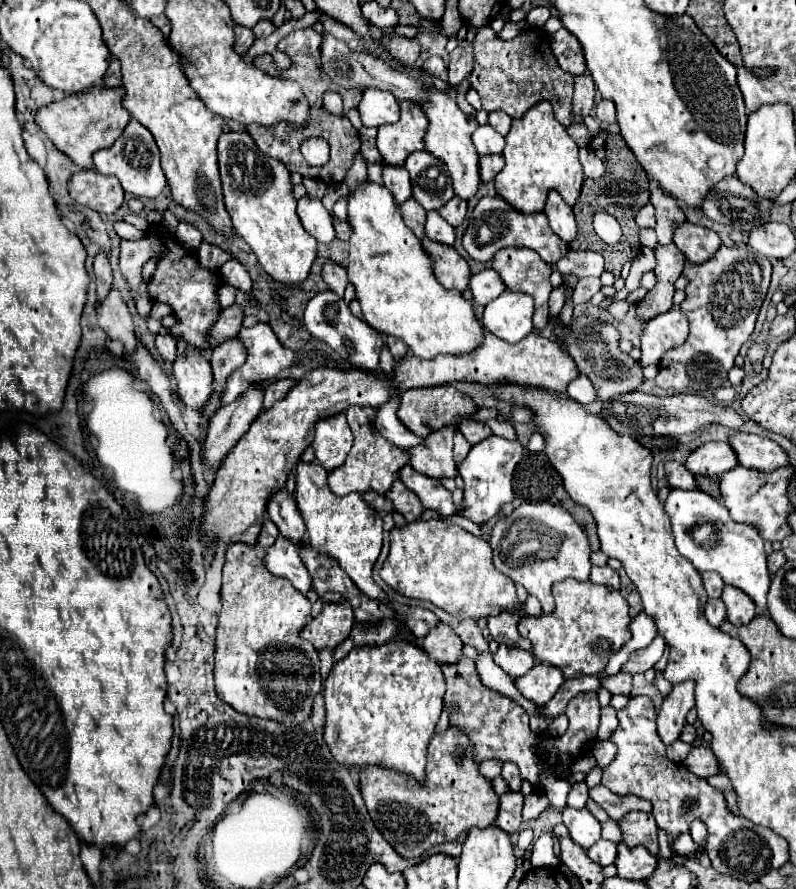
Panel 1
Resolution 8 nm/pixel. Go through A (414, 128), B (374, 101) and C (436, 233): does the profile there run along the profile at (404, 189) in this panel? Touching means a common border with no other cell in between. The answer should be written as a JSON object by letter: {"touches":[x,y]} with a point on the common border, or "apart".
{"A":{"touches":[392,165]},"B":"apart","C":"apart"}

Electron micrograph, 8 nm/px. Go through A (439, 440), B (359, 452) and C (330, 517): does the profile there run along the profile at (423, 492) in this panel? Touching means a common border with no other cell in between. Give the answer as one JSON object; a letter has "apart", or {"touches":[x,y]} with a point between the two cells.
{"A":{"touches":[422,473]},"B":{"touches":[401,467]},"C":"apart"}

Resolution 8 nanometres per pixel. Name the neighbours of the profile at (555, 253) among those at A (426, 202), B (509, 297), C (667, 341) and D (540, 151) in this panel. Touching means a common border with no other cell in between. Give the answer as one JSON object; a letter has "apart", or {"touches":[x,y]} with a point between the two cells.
{"A":"apart","B":"apart","C":"apart","D":{"touches":[515,207]}}

